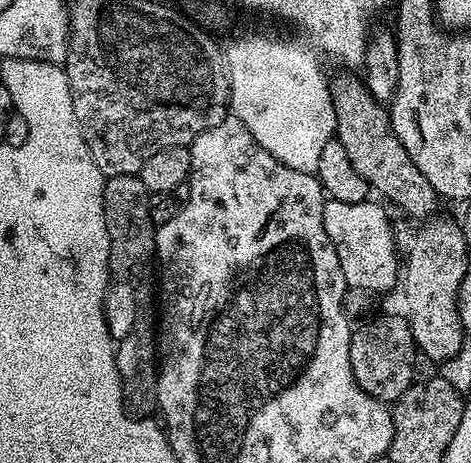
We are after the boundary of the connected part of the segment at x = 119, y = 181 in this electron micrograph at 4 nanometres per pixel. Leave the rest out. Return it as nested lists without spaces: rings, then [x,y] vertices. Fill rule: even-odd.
[[[122,173],[108,177],[103,183],[103,210],[107,228],[107,295],[103,299],[103,311],[107,314],[107,329],[115,347],[115,366],[123,388],[123,407],[136,419],[147,419],[159,407],[155,390],[157,376],[157,333],[153,326],[157,321],[157,258],[155,255],[155,231],[157,226],[149,219],[149,194],[145,183],[134,173]]]

